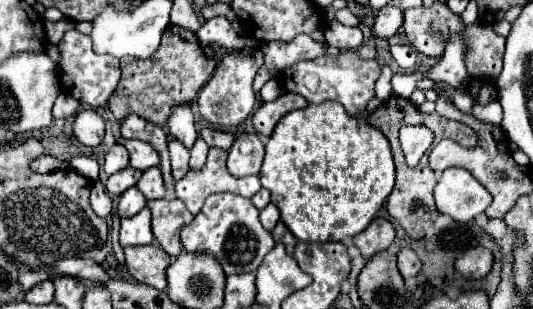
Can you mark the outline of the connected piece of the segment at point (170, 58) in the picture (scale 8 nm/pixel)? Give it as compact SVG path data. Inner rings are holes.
M169 26L161 38L159 50L147 58L121 58L121 82L113 96L109 98L109 108L117 122L127 118L129 114L137 114L147 122L153 122L157 126L165 126L167 118L171 114L171 108L181 104L191 104L201 86L211 78L215 70L215 60L207 58L197 36L191 30L185 30L181 26Z

